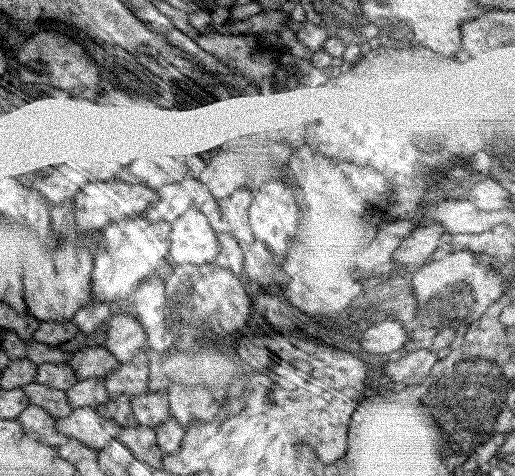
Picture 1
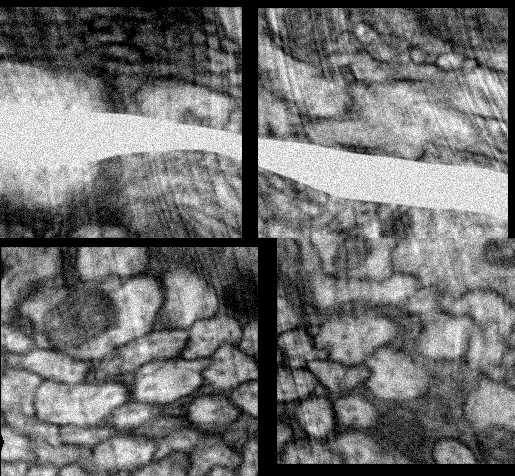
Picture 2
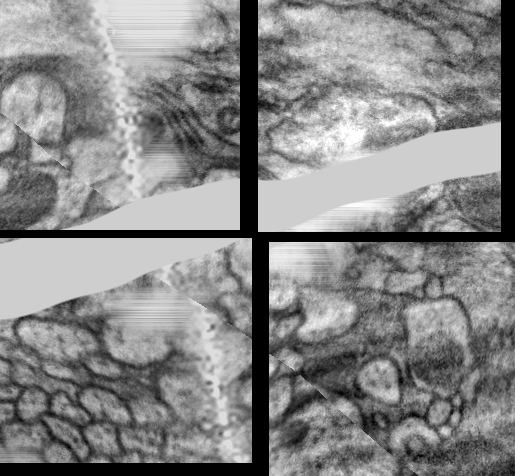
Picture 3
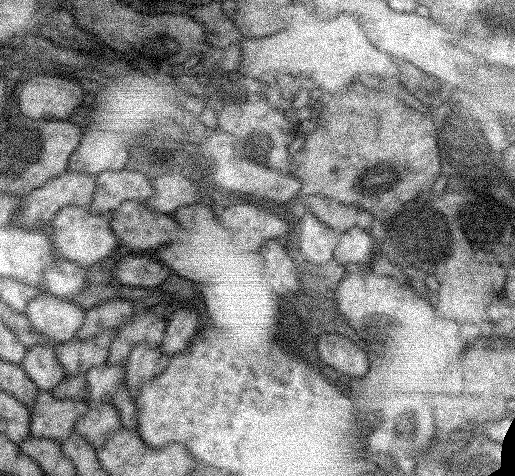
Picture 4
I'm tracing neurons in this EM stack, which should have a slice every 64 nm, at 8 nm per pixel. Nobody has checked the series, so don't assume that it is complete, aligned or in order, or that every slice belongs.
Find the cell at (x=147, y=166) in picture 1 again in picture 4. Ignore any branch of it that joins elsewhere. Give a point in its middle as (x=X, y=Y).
(x=100, y=152)

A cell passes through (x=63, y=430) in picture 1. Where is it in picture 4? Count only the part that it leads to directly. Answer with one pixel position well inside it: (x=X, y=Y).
(x=55, y=421)

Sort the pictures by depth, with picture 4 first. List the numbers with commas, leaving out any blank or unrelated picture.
4, 2, 3, 1

